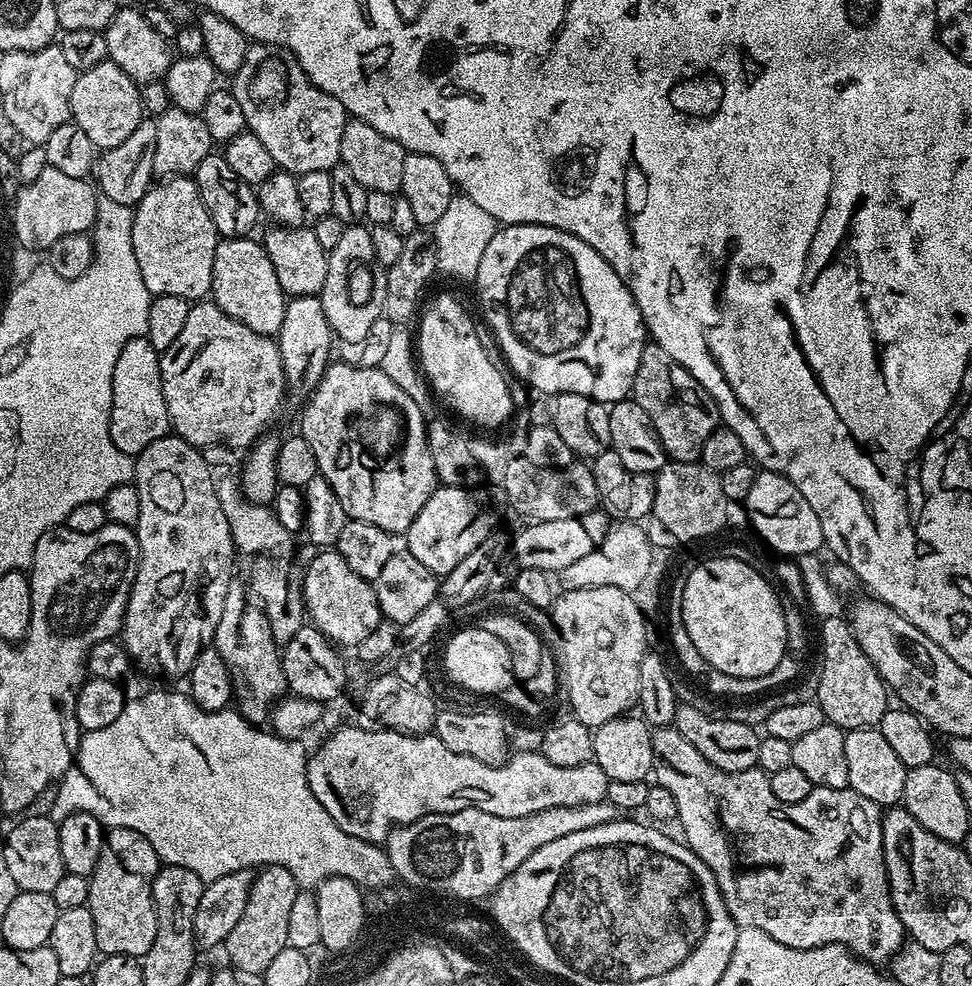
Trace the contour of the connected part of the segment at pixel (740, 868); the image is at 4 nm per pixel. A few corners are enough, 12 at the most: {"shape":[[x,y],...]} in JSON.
{"shape":[[652,733],[737,929],[884,966],[906,944],[881,805],[778,802]]}

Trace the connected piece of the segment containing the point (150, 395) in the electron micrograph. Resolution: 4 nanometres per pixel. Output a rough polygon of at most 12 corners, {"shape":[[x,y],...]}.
{"shape":[[147,335],[114,362],[108,433],[133,458],[172,427]]}

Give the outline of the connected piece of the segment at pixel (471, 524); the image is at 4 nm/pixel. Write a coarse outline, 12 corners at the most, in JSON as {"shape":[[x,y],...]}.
{"shape":[[440,486],[406,551],[437,578],[494,532],[480,490]]}

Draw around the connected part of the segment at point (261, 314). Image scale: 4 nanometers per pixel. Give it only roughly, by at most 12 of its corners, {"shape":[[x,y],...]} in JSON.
{"shape":[[221,239],[211,299],[275,337],[288,300],[259,239]]}

